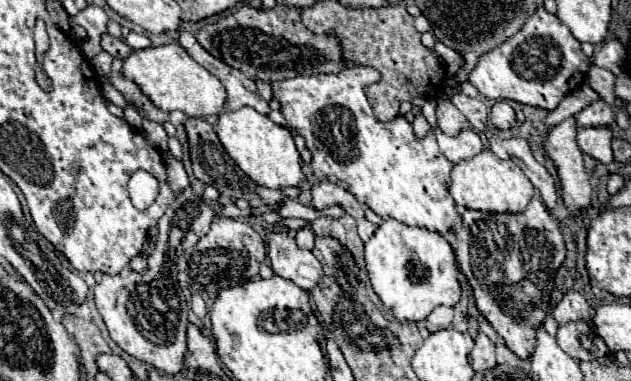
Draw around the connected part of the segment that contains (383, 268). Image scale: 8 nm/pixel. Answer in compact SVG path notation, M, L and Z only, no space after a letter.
M386 219L366 243L364 257L370 283L380 297L384 311L398 321L422 321L434 307L454 307L460 301L462 291L456 257L450 243L440 233Z

